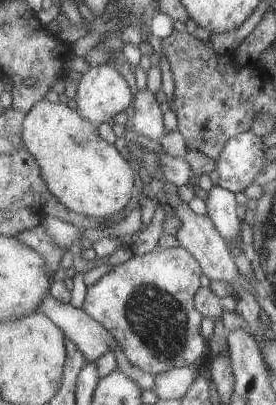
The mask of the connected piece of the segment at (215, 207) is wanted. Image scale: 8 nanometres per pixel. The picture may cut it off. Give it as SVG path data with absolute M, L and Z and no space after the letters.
M218 184L207 193L210 194L210 198L204 200L207 205L207 215L218 226L218 231L228 246L237 244L242 248L244 254L244 245L240 236L242 220L238 218L238 212L236 212L238 210L236 194L219 187Z

